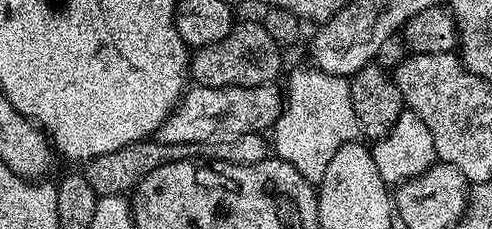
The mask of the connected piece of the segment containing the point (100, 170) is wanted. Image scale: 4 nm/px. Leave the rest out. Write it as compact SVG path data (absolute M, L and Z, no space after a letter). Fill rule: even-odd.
M263 133L247 134L231 138L228 142L203 142L202 144L170 144L155 140L135 142L126 148L118 148L118 152L106 152L106 156L93 158L86 166L86 177L90 188L97 196L105 194L127 195L136 189L138 183L154 168L167 162L181 162L187 158L196 160L211 160L217 162L233 162L234 164L254 164L269 157L270 142ZM266 138L266 139L264 139Z

